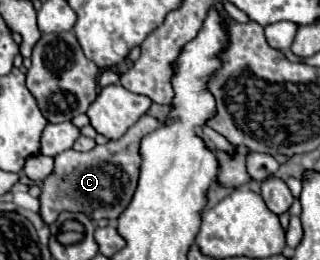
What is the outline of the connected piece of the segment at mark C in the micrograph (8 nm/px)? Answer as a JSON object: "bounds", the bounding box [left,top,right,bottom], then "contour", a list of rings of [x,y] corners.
{"bounds":[41,115,165,225],"contour":[[[143,115],[121,139],[109,141],[107,145],[97,145],[93,151],[79,153],[79,151],[63,151],[55,157],[55,169],[49,179],[41,181],[41,217],[49,225],[57,219],[57,215],[65,211],[83,211],[95,219],[111,219],[117,221],[119,215],[127,209],[133,199],[139,167],[141,167],[141,139],[151,131],[163,127],[165,123]]]}

